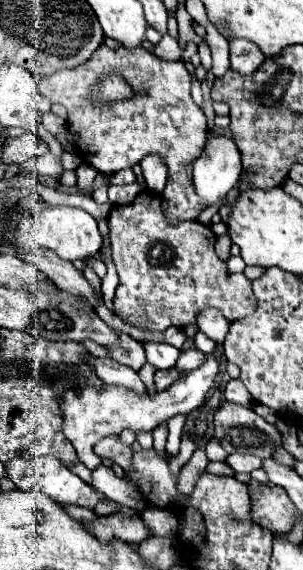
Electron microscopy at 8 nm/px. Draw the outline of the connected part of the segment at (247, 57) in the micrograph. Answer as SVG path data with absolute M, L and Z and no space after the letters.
M247 38L231 40L229 48L231 48L231 56L229 56L231 58L231 68L241 72L241 74L255 72L261 66L261 62L265 60L265 56L259 50L259 46L253 44Z

